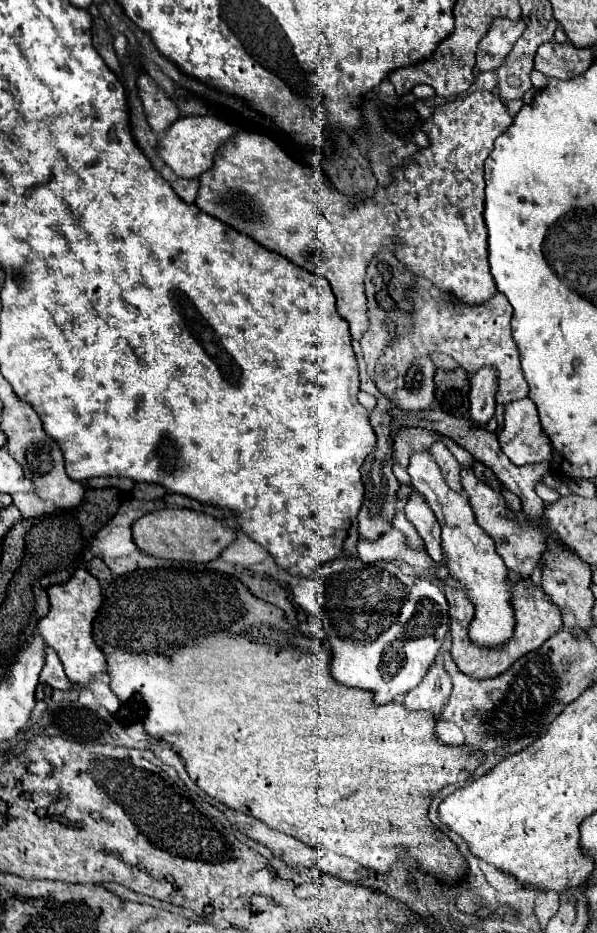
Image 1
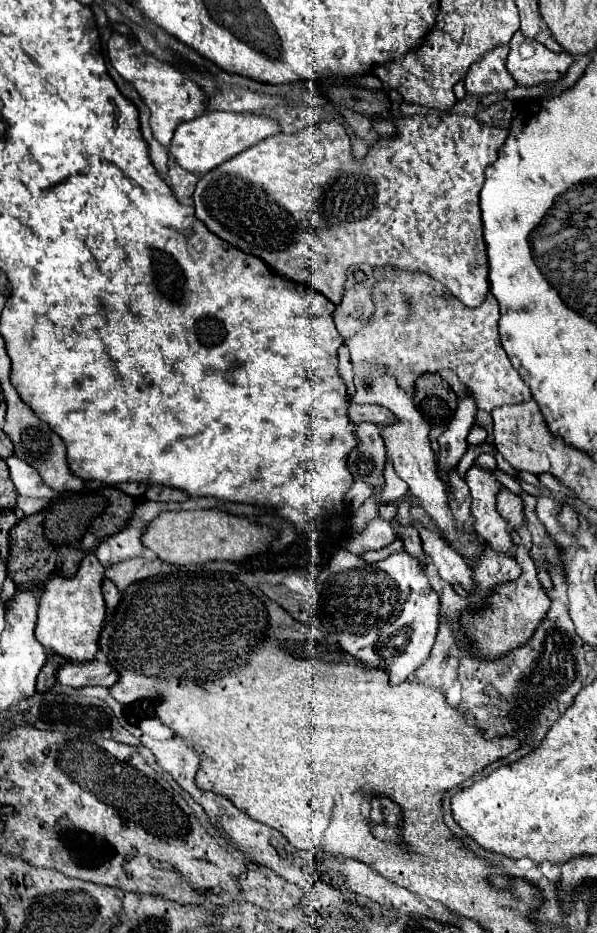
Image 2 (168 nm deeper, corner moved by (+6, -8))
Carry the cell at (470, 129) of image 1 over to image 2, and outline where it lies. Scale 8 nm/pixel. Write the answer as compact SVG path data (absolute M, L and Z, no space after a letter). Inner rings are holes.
M442 112L442 114L416 114L410 118L394 118L396 124L396 134L394 136L380 136L378 142L368 150L364 158L354 158L352 148L350 148L350 136L346 134L346 128L332 120L332 122L320 122L312 124L296 134L276 134L270 136L256 146L240 152L238 156L226 160L226 164L210 170L204 174L196 186L194 192L194 202L196 202L196 216L202 220L216 236L226 240L228 244L240 248L242 252L254 254L274 272L280 272L280 276L286 276L294 282L302 282L312 286L314 290L322 292L332 304L340 304L342 300L342 288L346 282L346 268L361 264L370 264L373 267L394 266L394 268L408 268L408 270L420 270L434 280L442 282L460 302L466 306L480 306L486 300L486 294L490 290L488 284L488 256L486 256L486 246L484 246L484 236L482 236L482 210L480 210L480 190L484 184L484 170L498 158L498 150L508 138L508 130L504 128L492 128L484 126L476 116L458 116L452 112Z

